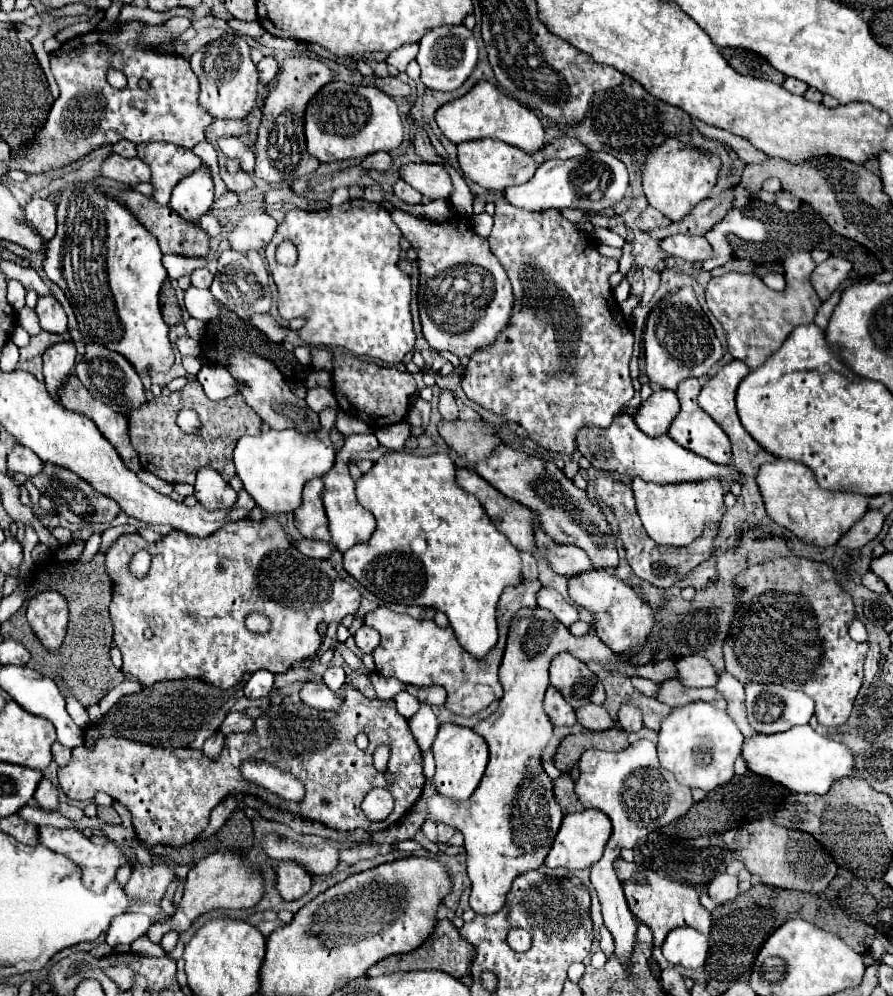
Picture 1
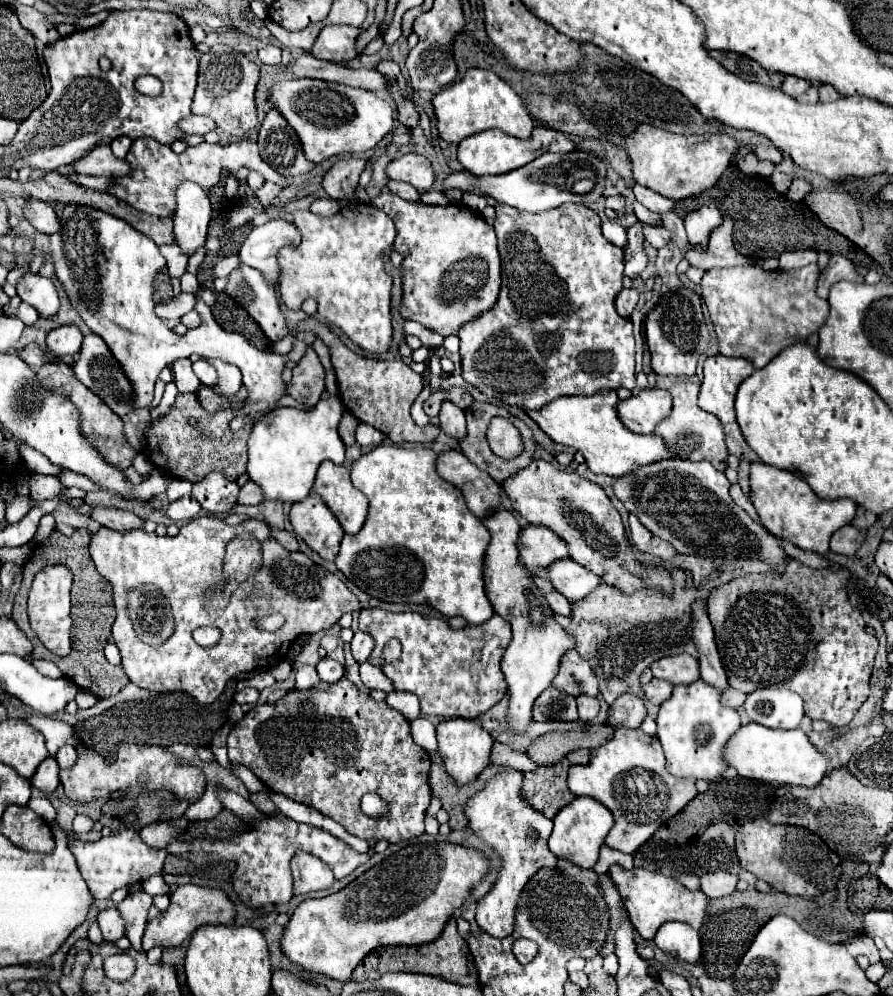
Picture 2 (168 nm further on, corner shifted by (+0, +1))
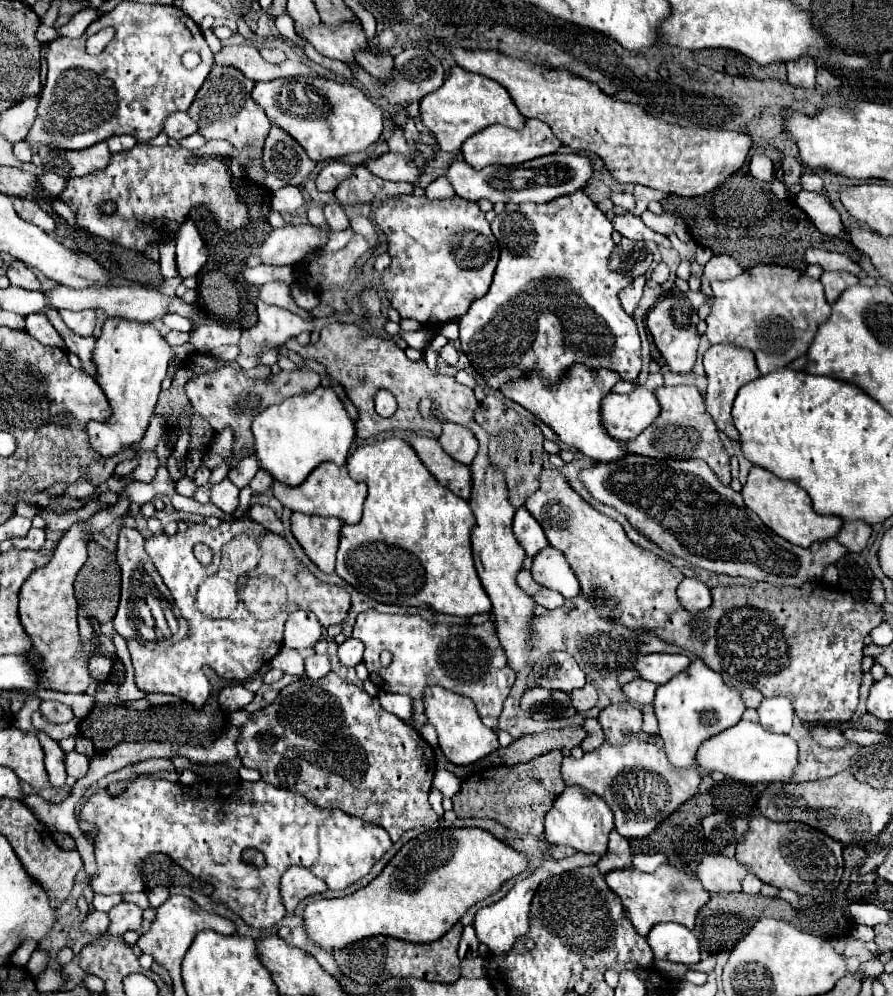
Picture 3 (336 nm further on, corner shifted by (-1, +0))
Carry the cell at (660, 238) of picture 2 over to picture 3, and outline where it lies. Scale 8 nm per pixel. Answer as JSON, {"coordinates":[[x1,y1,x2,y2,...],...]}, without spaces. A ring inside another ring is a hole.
{"coordinates":[[633,214,615,216,613,228,615,228,621,236,631,238,631,240,645,240,645,242,657,242,657,244,661,244,661,242,665,240,665,236,653,232,649,226,643,224,643,220,641,220,639,216,633,216]]}

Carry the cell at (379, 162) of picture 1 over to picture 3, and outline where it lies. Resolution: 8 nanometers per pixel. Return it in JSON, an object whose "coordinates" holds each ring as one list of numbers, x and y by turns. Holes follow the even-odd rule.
{"coordinates":[[329,162,317,176,317,188,321,192,333,192,343,180,347,180,357,166,345,162]]}

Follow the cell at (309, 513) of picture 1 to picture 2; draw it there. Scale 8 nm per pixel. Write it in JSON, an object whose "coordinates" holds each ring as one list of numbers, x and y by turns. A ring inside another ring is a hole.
{"coordinates":[[310,493,306,501,292,505,290,523,292,529,304,539,304,543,322,559,336,559,344,529,316,493]]}

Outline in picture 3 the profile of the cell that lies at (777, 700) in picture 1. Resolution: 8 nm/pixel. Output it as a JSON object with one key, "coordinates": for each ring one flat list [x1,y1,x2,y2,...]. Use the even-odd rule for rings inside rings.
{"coordinates":[[785,696,763,698,763,702,757,708,757,714,759,714,759,724,765,730,779,732,779,734,787,734,793,726,793,718,795,718,793,702]]}

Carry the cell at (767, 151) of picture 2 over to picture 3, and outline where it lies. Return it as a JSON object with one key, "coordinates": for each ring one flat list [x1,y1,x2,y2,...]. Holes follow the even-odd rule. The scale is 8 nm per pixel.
{"coordinates":[[783,156,781,158,781,168,785,172,785,184,797,184,799,182,799,176,803,174,803,164,797,160,797,158,791,158,791,156]]}

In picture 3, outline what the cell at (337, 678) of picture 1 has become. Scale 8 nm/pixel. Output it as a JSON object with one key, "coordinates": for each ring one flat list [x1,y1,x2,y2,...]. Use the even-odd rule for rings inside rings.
{"coordinates":[[319,654,309,656,305,660,305,672,307,672,307,678,325,678,331,672,329,656,319,656]]}

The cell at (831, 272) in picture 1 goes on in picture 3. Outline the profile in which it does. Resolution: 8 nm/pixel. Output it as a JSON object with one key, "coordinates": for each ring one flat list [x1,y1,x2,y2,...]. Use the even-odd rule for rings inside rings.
{"coordinates":[[823,272,819,280,825,286,825,298,829,304,833,304,847,286,853,286,859,282,859,278,851,272]]}

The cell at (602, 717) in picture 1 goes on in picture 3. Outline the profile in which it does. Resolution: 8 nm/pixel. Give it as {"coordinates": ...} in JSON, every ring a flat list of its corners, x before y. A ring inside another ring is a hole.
{"coordinates":[[585,684,585,688,575,690,571,694,571,702,573,702,577,712,587,712,587,710,595,708,595,704,597,704,597,690,595,690,595,686,593,684]]}

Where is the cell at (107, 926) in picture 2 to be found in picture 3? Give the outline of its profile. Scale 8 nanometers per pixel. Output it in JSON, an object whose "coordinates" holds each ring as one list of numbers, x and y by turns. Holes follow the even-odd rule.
{"coordinates":[[89,912,85,922,83,922,83,930,93,934,93,936,99,936,99,934,105,934,109,928,109,914,107,912]]}

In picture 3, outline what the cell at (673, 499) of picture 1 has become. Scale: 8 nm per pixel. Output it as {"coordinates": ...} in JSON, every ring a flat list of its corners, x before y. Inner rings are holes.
{"coordinates":[[629,454,629,458,623,458,621,462,593,464,581,472,581,480,595,500,613,506,631,522,635,530,651,538,665,552,685,558,689,564,711,570,715,574,743,576,775,586,799,586,807,580,819,580,827,564,835,564,841,556,847,554,847,548,837,538,815,542,809,548,801,548,783,540,773,530,765,528,761,518,745,506,741,494,731,486,725,486,703,460,657,460]]}

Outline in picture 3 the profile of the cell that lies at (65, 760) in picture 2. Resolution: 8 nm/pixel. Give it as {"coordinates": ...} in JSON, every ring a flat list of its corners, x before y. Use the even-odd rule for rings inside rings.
{"coordinates":[[73,750,73,752,67,752,65,754,65,768,67,768,67,774,73,776,73,778,83,778,87,774,87,768,89,768,89,760,85,754]]}

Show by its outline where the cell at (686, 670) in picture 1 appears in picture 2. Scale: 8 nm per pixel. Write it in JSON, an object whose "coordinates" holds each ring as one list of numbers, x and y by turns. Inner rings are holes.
{"coordinates":[[674,655,662,657,650,665,652,675,658,679,666,679,672,685,690,685,700,677,700,665,692,655]]}

